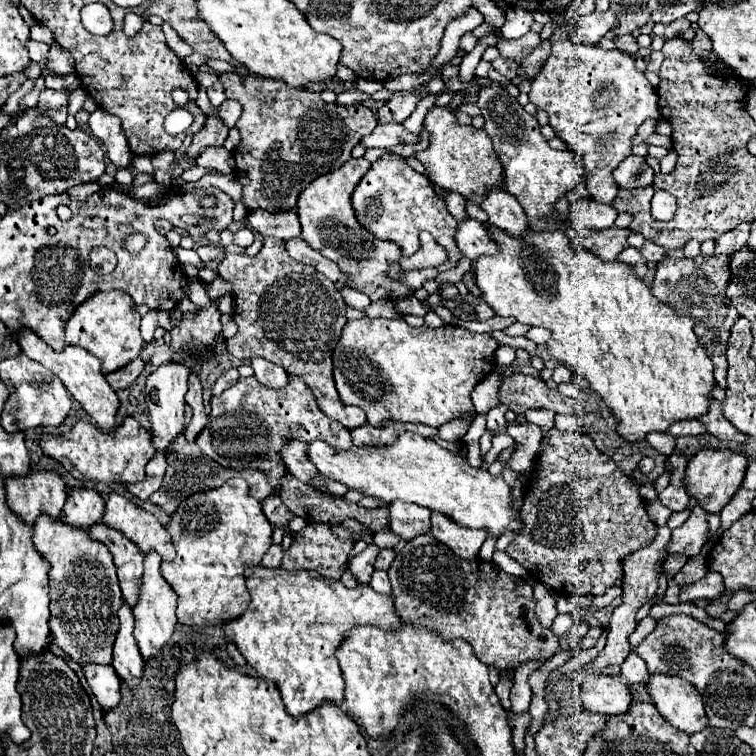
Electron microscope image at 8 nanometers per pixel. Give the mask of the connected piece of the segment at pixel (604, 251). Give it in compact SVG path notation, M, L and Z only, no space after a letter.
M611 226L605 230L587 232L587 238L591 238L591 242L587 242L587 238L573 238L573 244L585 248L591 246L589 250L593 250L593 254L601 256L603 260L615 260L623 252L629 234L633 234L633 230Z

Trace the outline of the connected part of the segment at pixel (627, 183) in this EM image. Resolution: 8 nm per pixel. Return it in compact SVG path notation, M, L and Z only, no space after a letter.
M629 154L613 172L613 178L617 180L619 188L635 190L635 188L647 188L653 184L653 168L647 164L643 156Z

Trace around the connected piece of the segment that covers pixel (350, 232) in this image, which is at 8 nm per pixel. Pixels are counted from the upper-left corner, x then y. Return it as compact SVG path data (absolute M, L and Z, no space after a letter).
M351 158L345 162L345 166L323 174L321 178L313 180L297 198L297 214L301 220L301 238L319 254L333 260L353 282L353 288L367 294L371 300L397 300L401 296L411 294L411 290L405 290L399 282L393 282L385 272L389 262L399 262L404 272L421 270L421 268L435 268L447 262L447 250L437 246L433 236L423 231L420 233L420 250L413 256L405 258L399 252L399 246L393 242L377 240L373 238L357 220L351 206L351 194L357 186L357 182L363 178L363 174L369 170L369 160L365 158Z

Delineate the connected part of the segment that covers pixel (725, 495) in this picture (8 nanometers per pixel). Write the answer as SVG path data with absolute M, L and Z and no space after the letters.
M703 448L687 464L687 492L695 496L707 512L721 512L721 508L733 498L733 494L741 486L747 464L749 460L741 452L733 452L729 448Z

